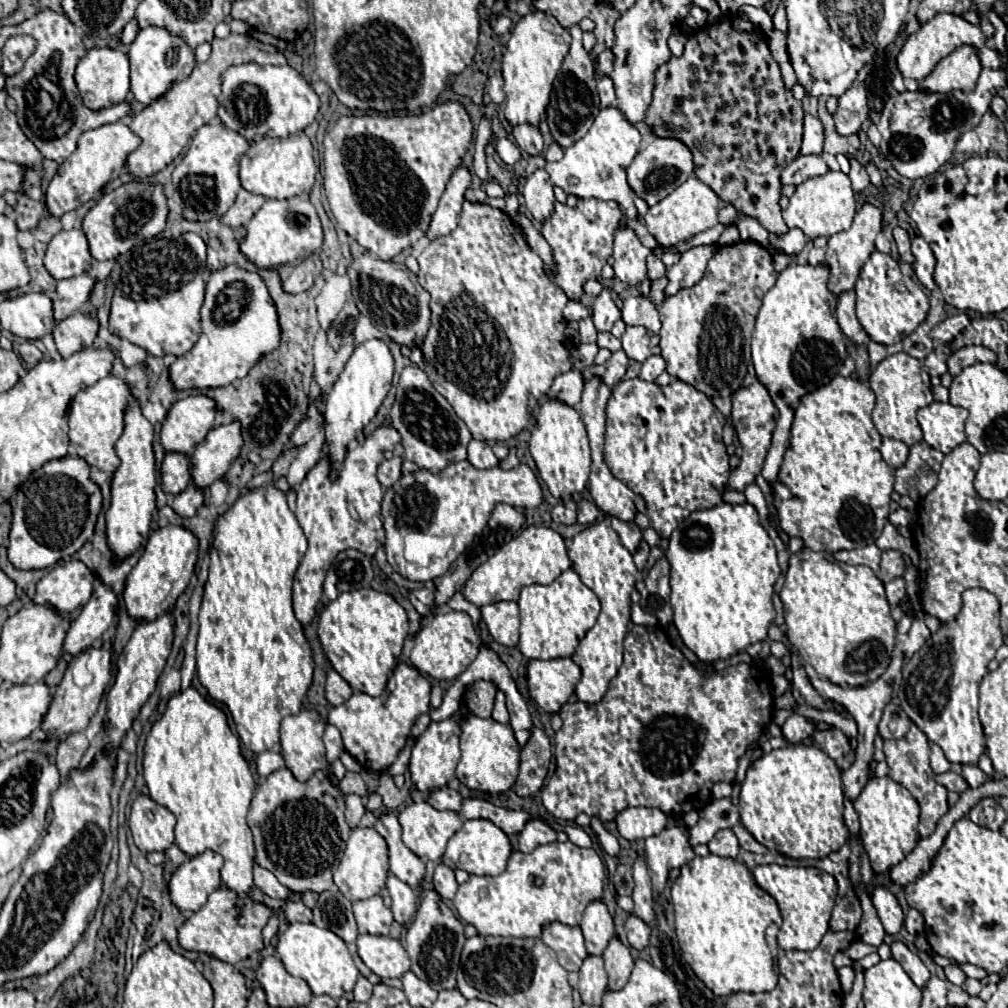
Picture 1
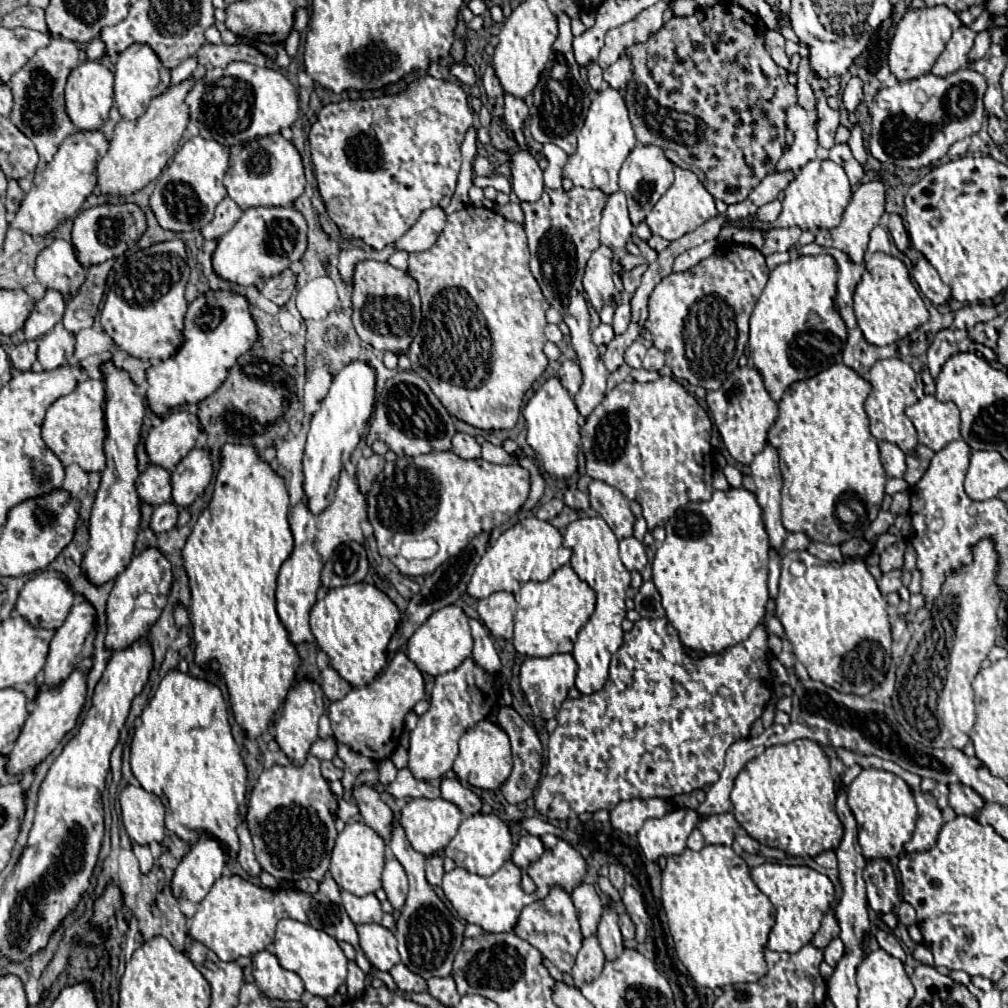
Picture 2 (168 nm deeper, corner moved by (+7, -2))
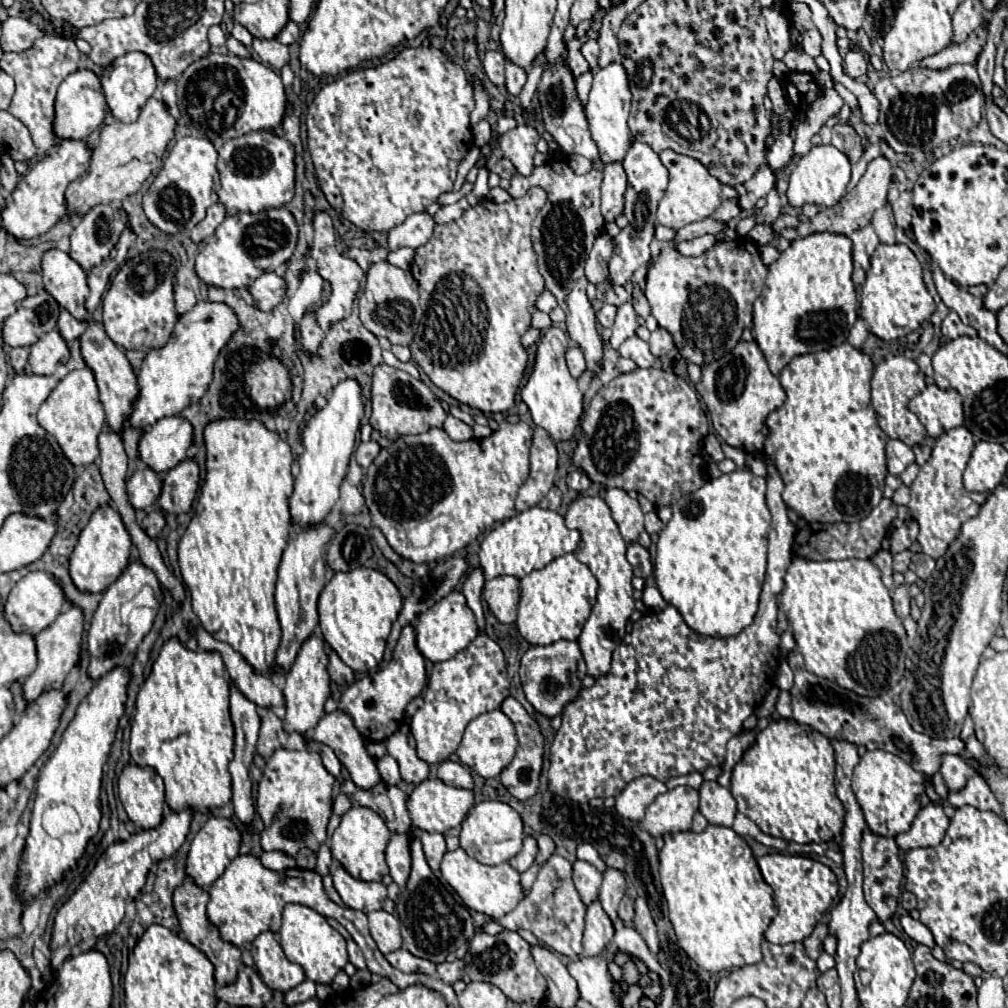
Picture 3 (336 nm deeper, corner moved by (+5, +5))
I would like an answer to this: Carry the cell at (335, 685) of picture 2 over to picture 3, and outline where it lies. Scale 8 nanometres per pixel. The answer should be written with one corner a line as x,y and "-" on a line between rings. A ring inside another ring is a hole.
335,651
329,653
329,675
331,675
331,681
335,681
339,687
347,687
355,681
355,673
339,659
339,655

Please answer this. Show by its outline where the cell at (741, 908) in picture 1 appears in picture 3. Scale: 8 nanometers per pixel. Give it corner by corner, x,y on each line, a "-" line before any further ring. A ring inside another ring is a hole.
709,825
703,833
677,833
665,835
665,845
659,851
659,873
663,895
669,905
669,919
681,949
705,971
719,973
725,969
755,965
763,959
761,941
763,933
777,915
773,891
761,877
757,861
749,845
729,827

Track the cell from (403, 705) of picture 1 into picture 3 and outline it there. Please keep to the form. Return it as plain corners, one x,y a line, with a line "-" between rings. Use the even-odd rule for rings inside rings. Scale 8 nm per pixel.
407,625
407,627
403,627
403,631
401,631
399,643
397,643
397,647
395,647
395,651
393,651
393,659
391,659
385,667
379,667
377,671
373,671
373,673
365,675
363,679
355,681
353,685
349,685
349,687
343,691
341,699
339,699
339,711
351,715
351,719
353,719
357,731
359,731
367,741
371,741
371,743
383,743
383,741
387,741
395,731
399,731
399,727
401,727
401,723
403,723
403,717
405,717
405,707
407,707
407,703
409,703
413,697
419,697
419,695
423,693
425,685
427,685
425,659
423,659
423,655
421,655
421,653
417,651
417,647
415,647
415,631
413,631
413,627

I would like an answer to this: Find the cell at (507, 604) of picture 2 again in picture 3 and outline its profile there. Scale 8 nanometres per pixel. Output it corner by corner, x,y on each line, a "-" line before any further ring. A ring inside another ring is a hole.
503,575
485,581
483,599
487,601
491,613
499,619
499,623
515,623
519,605
519,579

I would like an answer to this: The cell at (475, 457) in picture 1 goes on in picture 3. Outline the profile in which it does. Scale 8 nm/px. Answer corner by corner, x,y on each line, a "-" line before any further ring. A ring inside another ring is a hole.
451,413
447,415
447,421
443,425
445,433
453,439
453,441
471,441
473,439
473,429
469,425
465,425
463,421
455,419

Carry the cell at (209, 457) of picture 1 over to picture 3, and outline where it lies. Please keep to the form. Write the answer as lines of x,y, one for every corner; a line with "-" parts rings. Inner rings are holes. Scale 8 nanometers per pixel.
185,459
177,467
161,475
163,489
157,501
165,513
185,513
191,509
199,487
199,463
195,459

